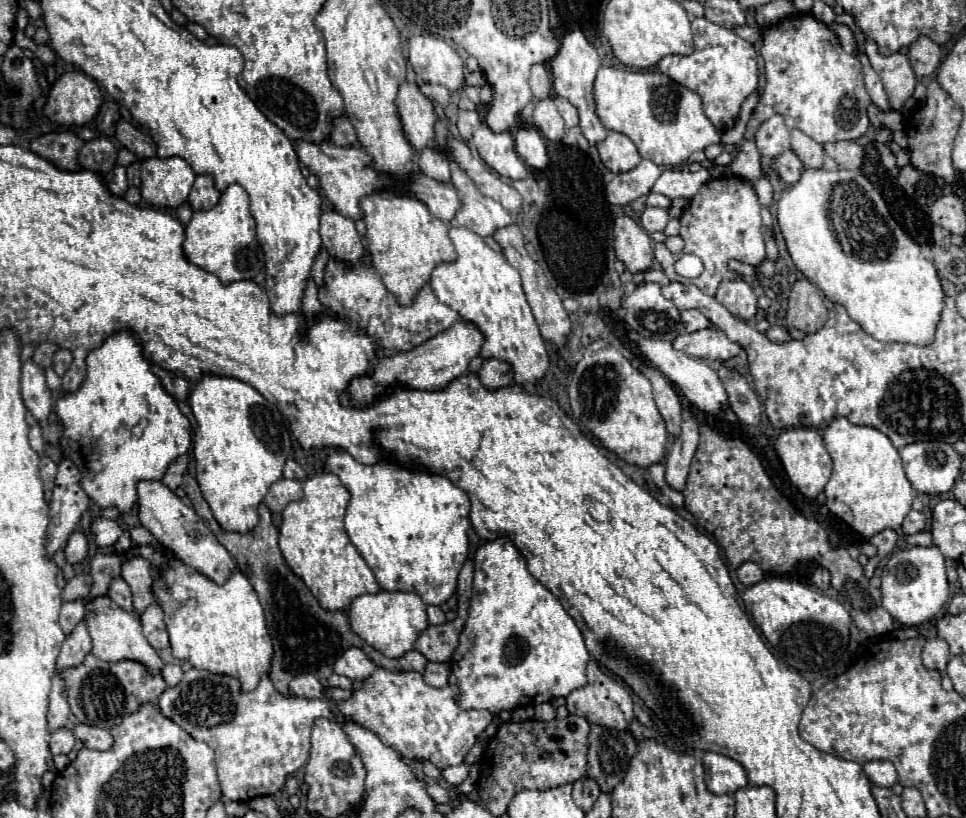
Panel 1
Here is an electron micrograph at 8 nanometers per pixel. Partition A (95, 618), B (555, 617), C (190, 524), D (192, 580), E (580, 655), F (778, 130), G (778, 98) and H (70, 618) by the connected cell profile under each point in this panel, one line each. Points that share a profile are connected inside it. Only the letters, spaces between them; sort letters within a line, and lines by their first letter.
A
B E
C
D
F
G
H

